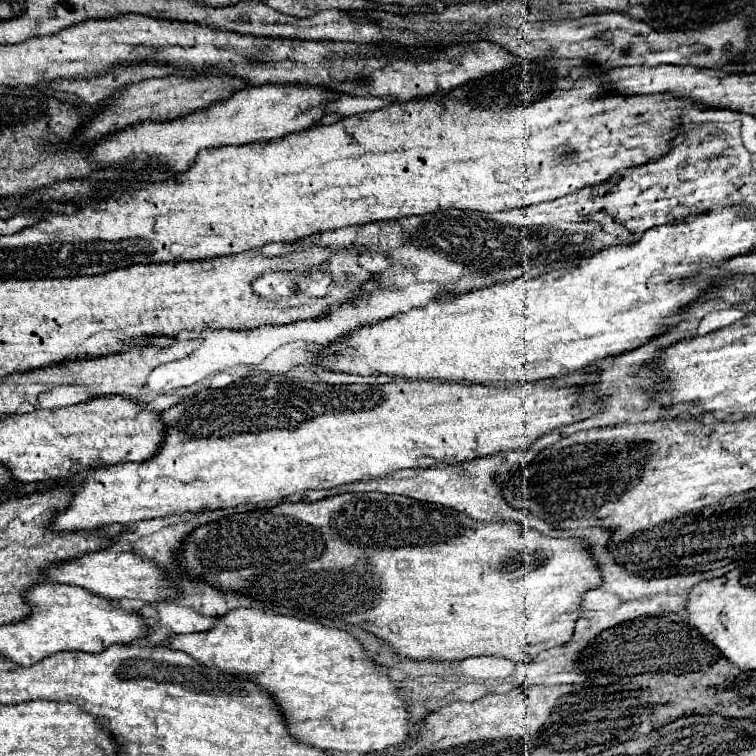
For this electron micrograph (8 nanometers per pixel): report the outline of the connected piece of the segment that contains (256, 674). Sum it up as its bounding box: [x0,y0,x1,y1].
[168,608,410,754]

